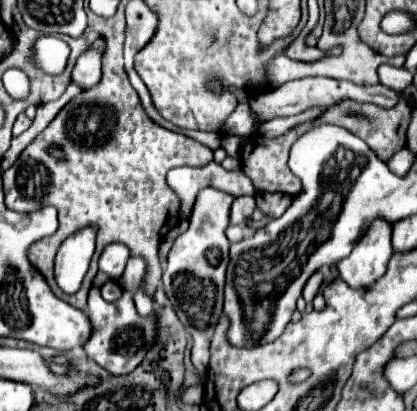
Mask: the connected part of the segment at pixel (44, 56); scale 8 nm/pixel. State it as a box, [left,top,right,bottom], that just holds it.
[35,36,69,74]

